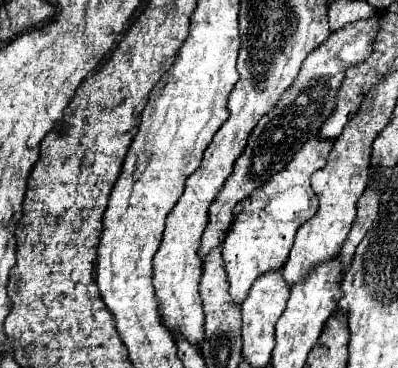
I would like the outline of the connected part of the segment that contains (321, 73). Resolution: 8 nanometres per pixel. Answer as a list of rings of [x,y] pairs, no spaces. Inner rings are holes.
[[[374,16],[366,22],[356,22],[356,24],[344,26],[342,30],[332,32],[328,42],[322,42],[304,60],[304,66],[300,68],[296,82],[284,92],[280,102],[266,116],[262,116],[262,120],[256,124],[256,128],[252,130],[252,134],[248,138],[244,152],[240,154],[240,158],[234,164],[234,172],[226,180],[226,184],[220,190],[220,194],[216,196],[216,200],[210,204],[208,226],[202,234],[202,242],[200,242],[200,250],[198,250],[200,260],[206,258],[212,248],[222,244],[222,240],[232,224],[234,206],[240,200],[248,198],[258,186],[268,182],[268,178],[272,178],[272,174],[276,174],[284,166],[288,166],[288,162],[308,142],[308,138],[312,138],[320,130],[322,122],[328,118],[330,110],[334,108],[336,94],[342,84],[346,68],[368,58],[368,54],[372,52],[372,42],[374,42],[374,34],[376,34],[378,26],[380,26],[378,16]]]

